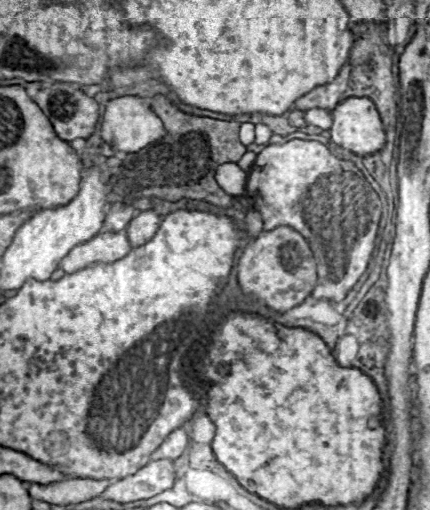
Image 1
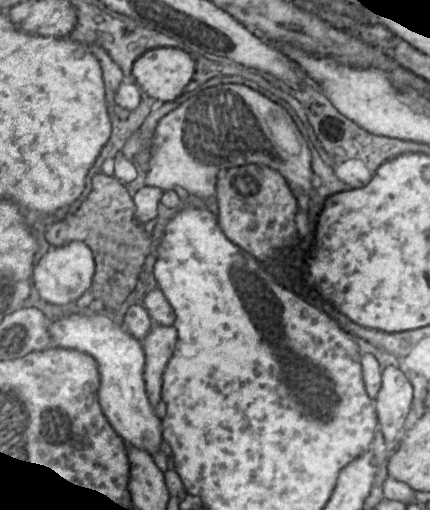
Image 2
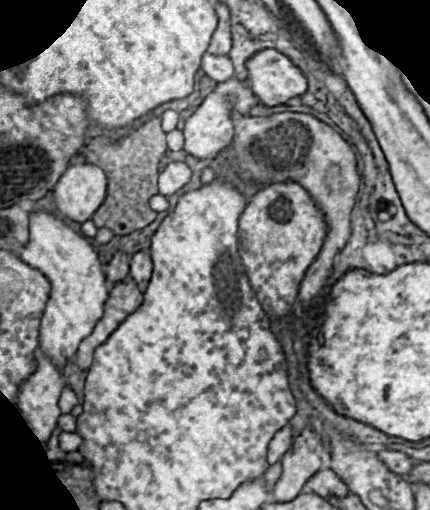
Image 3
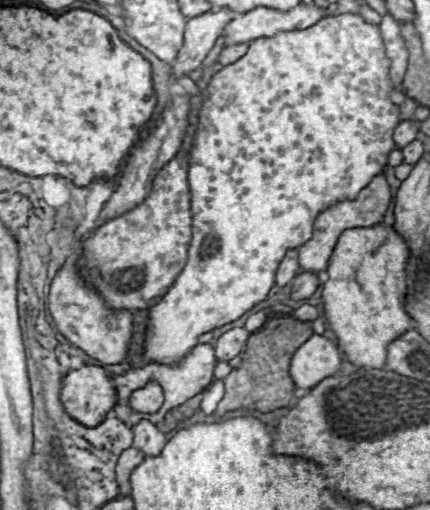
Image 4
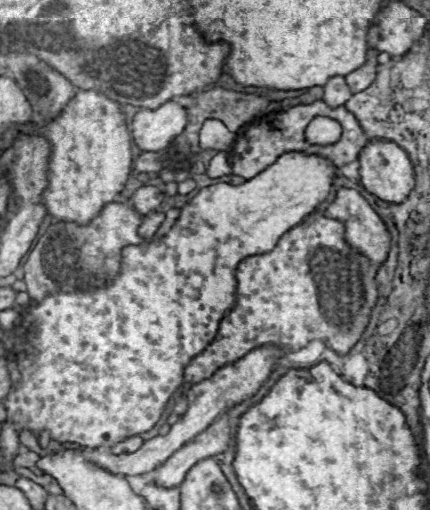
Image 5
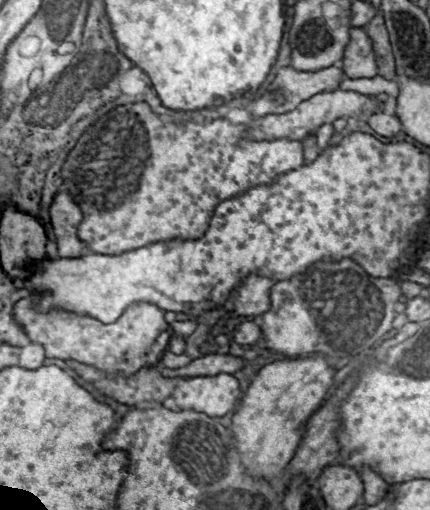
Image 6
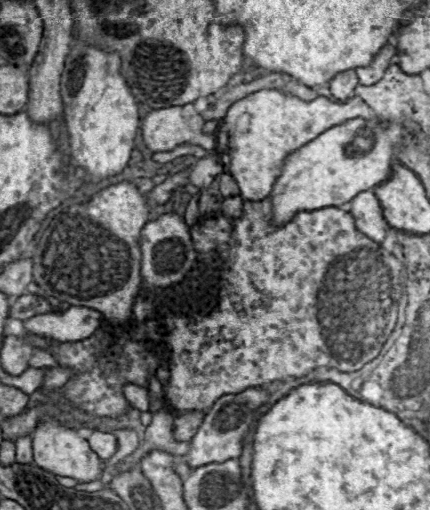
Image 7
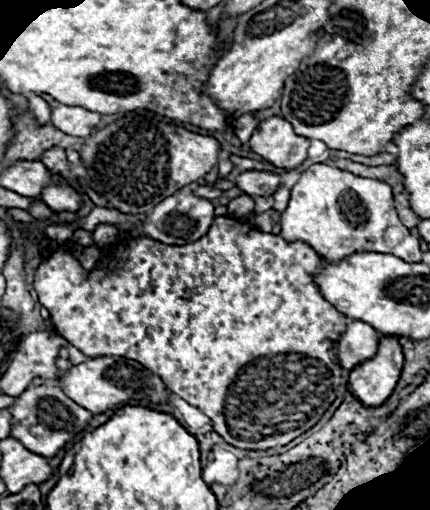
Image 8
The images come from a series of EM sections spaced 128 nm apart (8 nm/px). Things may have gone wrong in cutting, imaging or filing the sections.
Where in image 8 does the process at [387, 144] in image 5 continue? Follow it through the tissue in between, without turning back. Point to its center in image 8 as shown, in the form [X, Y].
[372, 381]

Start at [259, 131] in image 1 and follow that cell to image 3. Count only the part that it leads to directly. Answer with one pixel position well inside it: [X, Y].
[176, 138]

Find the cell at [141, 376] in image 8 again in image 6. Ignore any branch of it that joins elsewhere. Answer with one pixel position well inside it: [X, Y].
[289, 85]

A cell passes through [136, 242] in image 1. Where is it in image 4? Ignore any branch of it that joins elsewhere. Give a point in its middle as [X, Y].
[287, 268]

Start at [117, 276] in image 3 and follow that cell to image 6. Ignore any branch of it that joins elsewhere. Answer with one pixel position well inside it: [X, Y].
[246, 333]

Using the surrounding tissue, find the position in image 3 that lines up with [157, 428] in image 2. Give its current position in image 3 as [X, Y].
[77, 375]

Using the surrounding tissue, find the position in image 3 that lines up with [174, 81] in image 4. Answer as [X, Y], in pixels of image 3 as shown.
[313, 404]

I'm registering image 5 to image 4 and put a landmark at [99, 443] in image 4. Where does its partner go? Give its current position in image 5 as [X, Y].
[379, 107]

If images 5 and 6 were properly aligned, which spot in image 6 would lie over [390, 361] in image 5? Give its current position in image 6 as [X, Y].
[99, 86]

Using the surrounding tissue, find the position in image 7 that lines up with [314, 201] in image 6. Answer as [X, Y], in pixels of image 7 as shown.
[147, 345]

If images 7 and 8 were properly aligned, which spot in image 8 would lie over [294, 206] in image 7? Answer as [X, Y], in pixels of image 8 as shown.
[304, 280]

